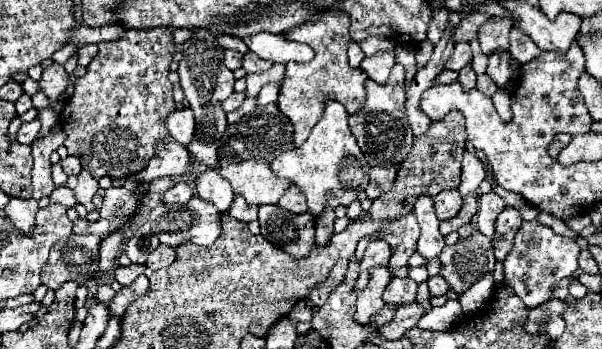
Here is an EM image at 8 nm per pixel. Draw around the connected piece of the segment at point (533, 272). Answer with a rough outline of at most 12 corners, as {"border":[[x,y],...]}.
{"border":[[522,223],[504,283],[526,307],[552,299],[578,269],[580,245]]}

